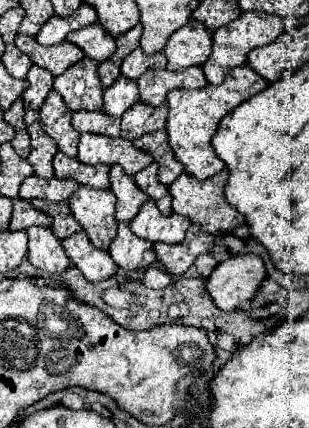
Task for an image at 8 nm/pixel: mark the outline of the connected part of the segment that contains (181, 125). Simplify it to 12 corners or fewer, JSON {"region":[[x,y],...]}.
{"region":[[249,66],[221,86],[171,90],[165,130],[187,174],[225,168],[211,138],[223,116],[265,88]]}

